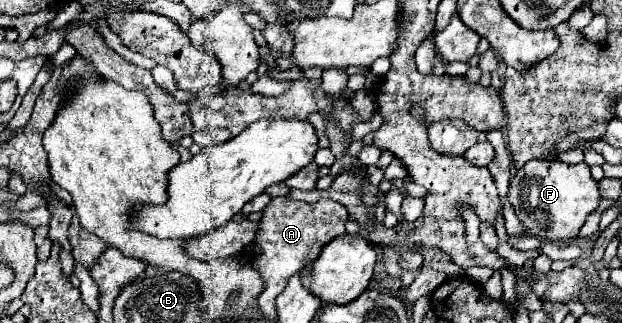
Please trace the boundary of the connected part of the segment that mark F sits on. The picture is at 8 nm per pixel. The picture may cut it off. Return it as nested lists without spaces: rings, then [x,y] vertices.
[[[528,161],[528,165],[518,169],[510,179],[508,199],[528,235],[554,241],[576,239],[588,215],[598,209],[602,197],[586,163],[570,165],[562,161]]]

